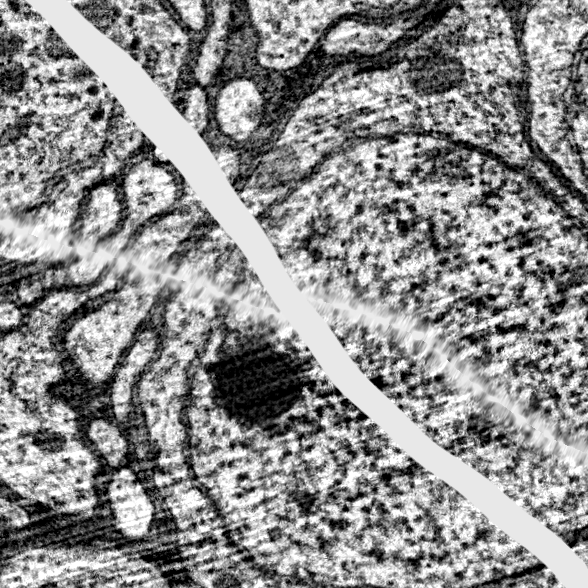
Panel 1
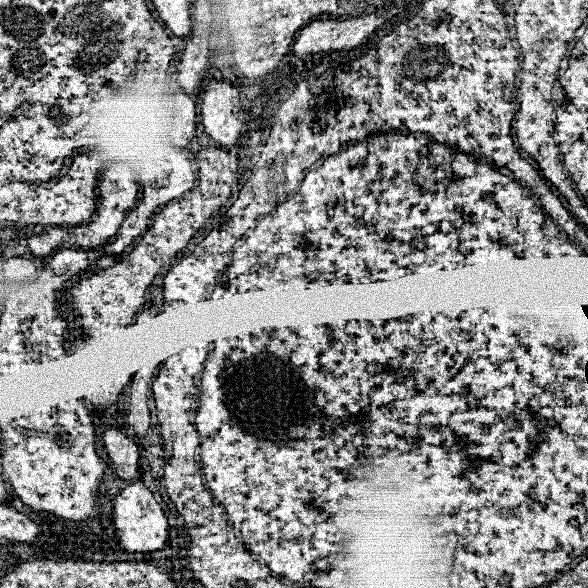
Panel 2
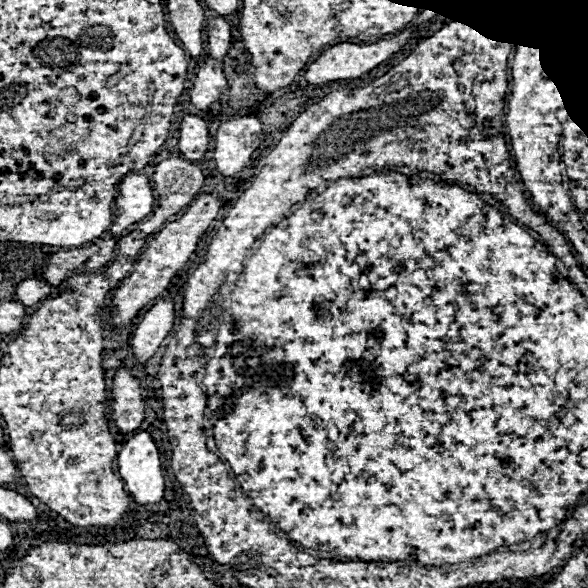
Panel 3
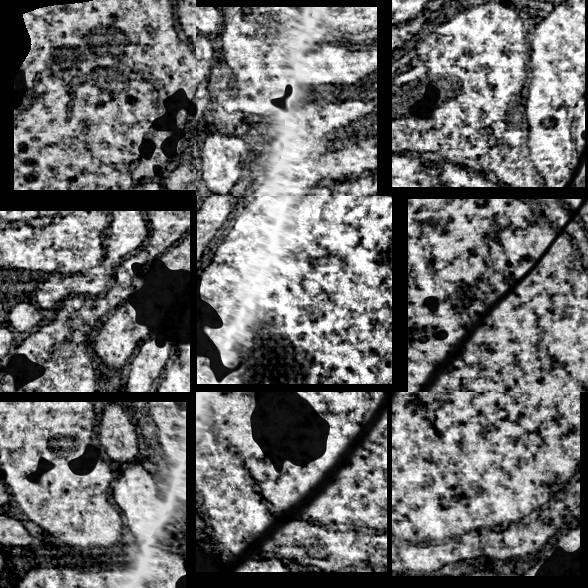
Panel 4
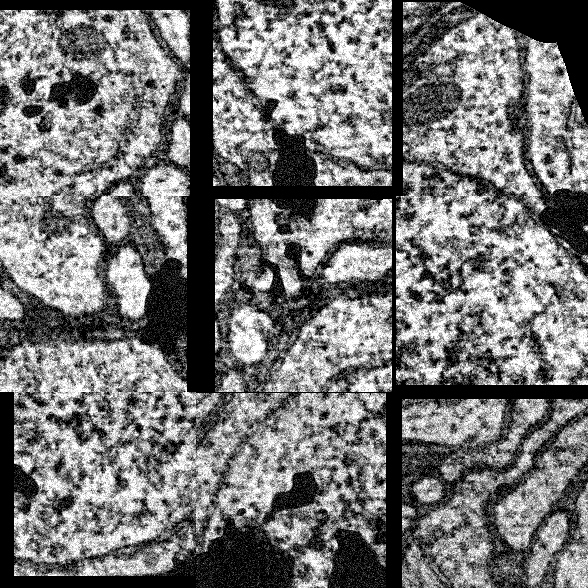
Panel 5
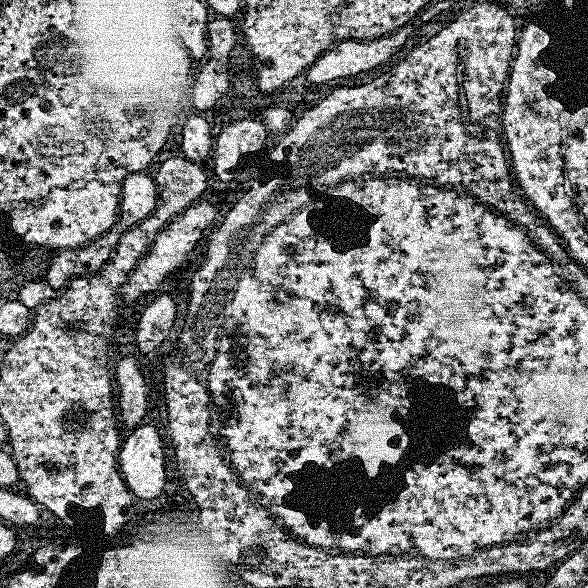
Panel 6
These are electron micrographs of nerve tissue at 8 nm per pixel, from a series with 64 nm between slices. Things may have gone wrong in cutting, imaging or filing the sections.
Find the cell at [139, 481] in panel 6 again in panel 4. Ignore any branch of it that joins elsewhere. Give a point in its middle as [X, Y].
[149, 517]

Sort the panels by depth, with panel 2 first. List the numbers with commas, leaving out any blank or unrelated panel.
2, 1, 5, 4, 3, 6

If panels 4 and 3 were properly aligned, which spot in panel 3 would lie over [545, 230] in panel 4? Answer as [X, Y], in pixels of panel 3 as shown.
[521, 232]

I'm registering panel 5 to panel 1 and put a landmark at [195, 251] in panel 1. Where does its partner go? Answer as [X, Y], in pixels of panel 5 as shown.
[206, 442]

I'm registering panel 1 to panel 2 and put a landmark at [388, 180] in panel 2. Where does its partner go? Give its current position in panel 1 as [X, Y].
[406, 167]

